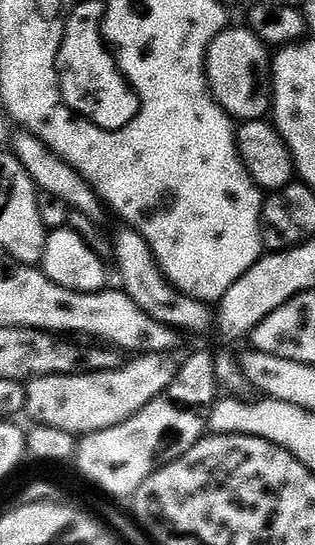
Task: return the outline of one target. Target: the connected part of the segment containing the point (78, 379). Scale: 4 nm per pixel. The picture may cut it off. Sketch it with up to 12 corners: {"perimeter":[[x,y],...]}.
{"perimeter":[[175,356],[33,377],[27,416],[75,435],[130,419],[162,395]]}

